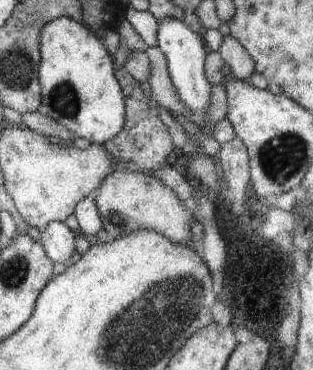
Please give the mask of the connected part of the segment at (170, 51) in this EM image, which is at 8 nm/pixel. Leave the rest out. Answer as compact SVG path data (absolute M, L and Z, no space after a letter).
M169 18L158 23L156 31L156 45L164 53L170 78L177 90L182 104L188 109L192 122L198 127L201 126L205 116L205 110L211 93L211 84L205 75L204 63L206 60L207 45L201 40L197 32L194 32L182 21Z

